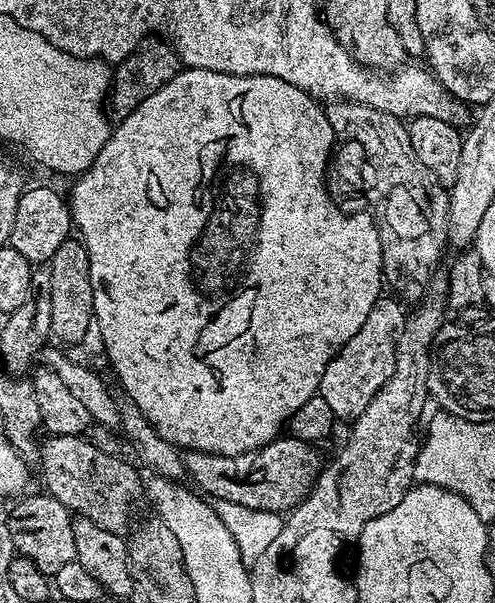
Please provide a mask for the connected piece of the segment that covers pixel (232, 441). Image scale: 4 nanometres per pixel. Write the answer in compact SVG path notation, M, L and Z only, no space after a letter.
M183 68L182 72L177 73L156 95L148 95L132 115L128 115L122 121L113 126L110 137L104 143L100 155L90 165L85 173L77 178L74 185L74 198L69 198L68 204L72 214L72 221L75 226L82 228L80 240L86 247L86 253L90 256L90 282L94 292L94 319L97 328L102 330L102 338L106 344L105 356L110 357L118 371L118 377L122 380L123 385L130 391L129 398L134 401L145 416L149 419L159 436L164 440L173 442L178 447L189 447L198 449L201 453L219 453L225 457L231 457L237 453L252 453L255 449L260 449L273 441L275 437L283 432L284 426L289 422L290 416L308 399L316 396L318 384L328 367L328 363L360 331L364 319L368 319L368 311L377 303L378 298L384 293L384 278L382 276L382 240L378 234L378 225L371 224L371 219L366 217L354 217L350 222L345 222L343 218L338 217L334 209L329 209L331 204L326 203L326 195L323 194L322 181L320 174L323 166L330 159L329 148L331 147L331 138L334 135L330 126L330 119L325 108L322 109L317 100L310 94L300 91L300 87L292 87L292 83L284 83L284 79L276 79L268 75L228 75L227 73L217 73L216 71L204 71L203 69Z

